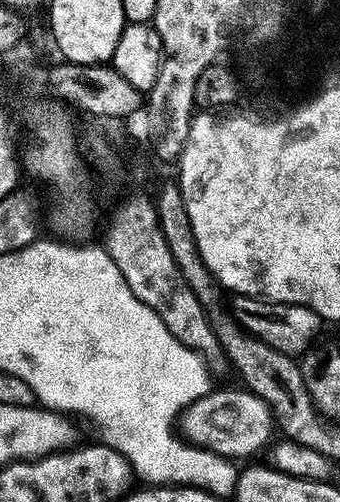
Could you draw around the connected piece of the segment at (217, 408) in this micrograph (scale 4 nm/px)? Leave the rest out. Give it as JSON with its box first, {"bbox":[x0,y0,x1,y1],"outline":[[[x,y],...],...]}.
{"bbox":[180,387,276,459],"outline":[[[245,387],[237,388],[215,388],[208,395],[194,401],[180,418],[180,429],[185,440],[231,459],[250,457],[260,452],[269,443],[270,436],[276,433],[274,416],[270,414],[264,399]]]}

